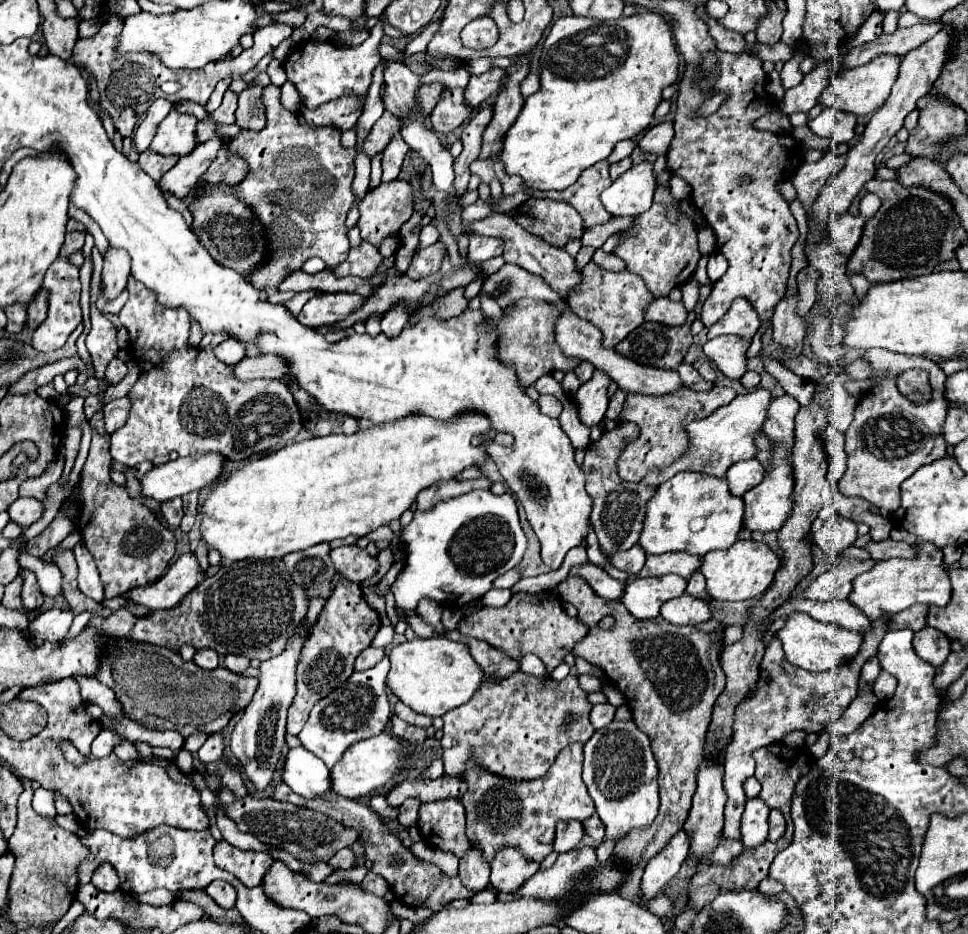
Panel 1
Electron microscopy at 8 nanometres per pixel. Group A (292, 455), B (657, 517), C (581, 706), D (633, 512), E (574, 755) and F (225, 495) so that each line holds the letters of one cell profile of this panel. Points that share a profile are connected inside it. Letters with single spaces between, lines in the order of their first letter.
A F
B
C
D
E

